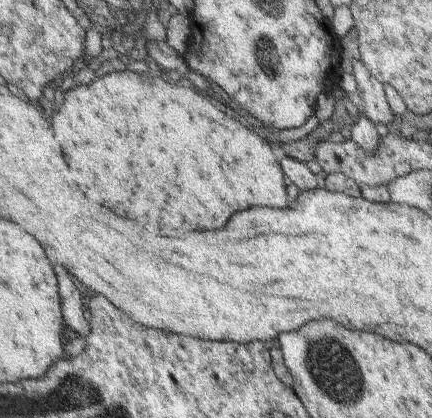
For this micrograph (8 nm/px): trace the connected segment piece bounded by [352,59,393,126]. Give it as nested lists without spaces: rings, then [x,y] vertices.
[[[359,59],[353,62],[352,74],[358,92],[355,101],[361,115],[365,115],[376,126],[391,123],[393,114],[387,104],[383,84],[368,73],[367,67]]]

